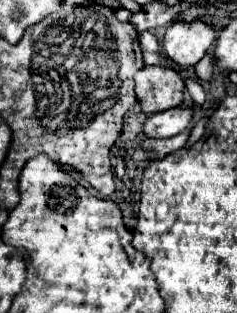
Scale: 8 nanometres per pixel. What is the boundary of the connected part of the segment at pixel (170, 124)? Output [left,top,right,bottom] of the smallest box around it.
[143,107,193,137]

